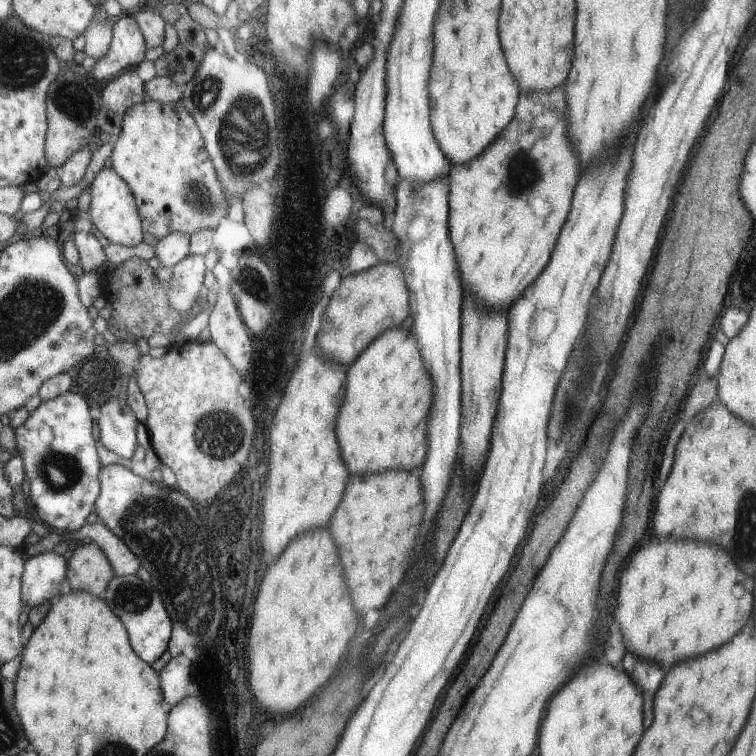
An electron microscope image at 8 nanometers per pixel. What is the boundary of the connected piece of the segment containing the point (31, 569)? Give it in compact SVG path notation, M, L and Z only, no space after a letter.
M54 551L28 558L23 576L23 601L34 608L58 595L62 581L67 576L67 568L64 555Z

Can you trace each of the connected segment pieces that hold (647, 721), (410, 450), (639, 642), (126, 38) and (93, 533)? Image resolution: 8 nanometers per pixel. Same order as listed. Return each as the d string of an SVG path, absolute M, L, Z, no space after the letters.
M626 654L624 656L624 660L620 664L620 670L628 670L628 674L632 674L632 678L636 678L636 682L640 682L640 686L644 686L644 694L648 694L648 700L644 700L643 703L643 726L644 729L648 729L650 728L650 724L652 724L654 694L660 688L660 682L664 677L664 672L656 664L638 660L632 654Z
M403 323L401 326L386 330L374 342L371 342L364 349L364 352L347 367L347 396L337 419L339 446L340 450L344 450L344 462L348 462L348 470L352 470L352 474L376 474L378 472L386 472L386 470L412 470L416 467L421 467L427 458L428 421L431 420L432 406L435 405L435 399L432 398L434 393L435 384L432 383L432 376L428 374L427 364L424 363L423 354L419 347L419 340L408 330L408 324Z
M666 540L648 544L632 556L628 570L624 570L624 578L620 578L620 610L616 610L616 622L628 652L634 652L636 656L660 666L674 666L730 642L734 634L746 624L752 612L752 602L754 580L742 574L722 548L690 540Z
M133 14L120 18L112 28L112 44L104 58L99 58L91 72L98 82L114 80L122 70L133 66L136 68L146 54L146 36L140 30Z
M101 520L95 524L88 524L77 530L76 534L64 535L64 540L90 540L103 550L115 570L115 576L136 575L140 568L138 558L126 548L127 543L123 541L110 527Z

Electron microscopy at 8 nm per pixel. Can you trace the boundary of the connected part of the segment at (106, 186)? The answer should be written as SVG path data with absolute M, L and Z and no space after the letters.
M103 166L96 177L90 182L91 205L90 220L100 234L109 242L122 246L136 246L143 241L141 218L136 206L134 195L127 182L120 178L119 173L113 168Z

